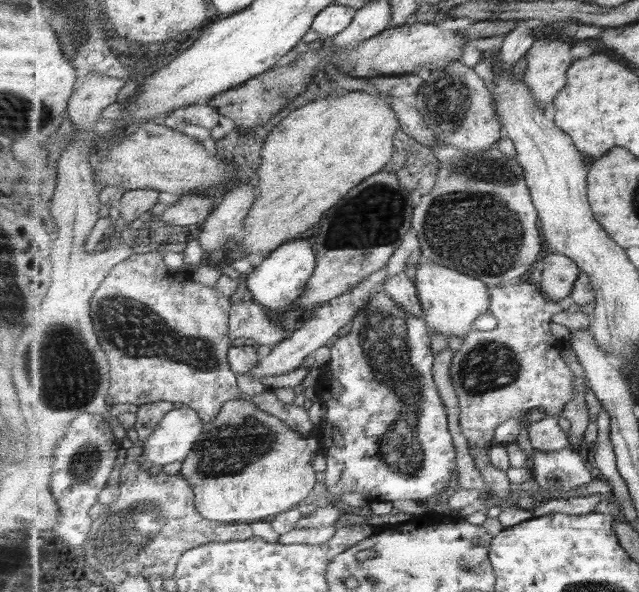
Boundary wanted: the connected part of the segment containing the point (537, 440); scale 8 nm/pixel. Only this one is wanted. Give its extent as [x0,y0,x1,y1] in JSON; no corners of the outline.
[528,415,572,452]

